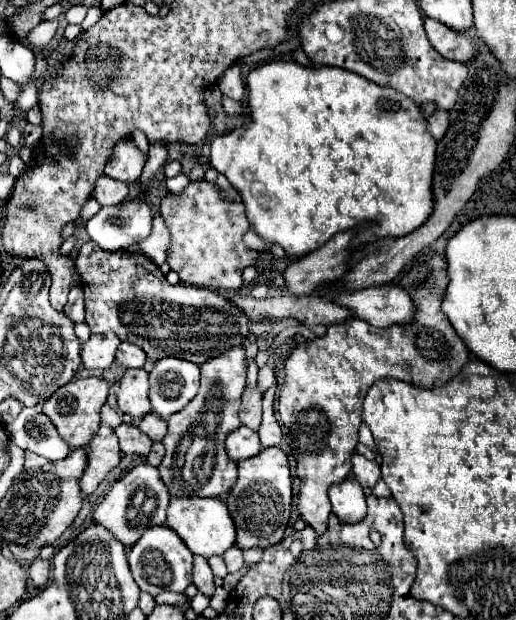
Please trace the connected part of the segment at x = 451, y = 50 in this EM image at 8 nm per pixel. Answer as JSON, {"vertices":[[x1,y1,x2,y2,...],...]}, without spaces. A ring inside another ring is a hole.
{"vertices":[[425,19,425,33,431,41,431,45,447,59,455,59,459,63,469,63,475,59,475,45,473,41,459,31,451,31,447,25,435,21,435,19]]}

